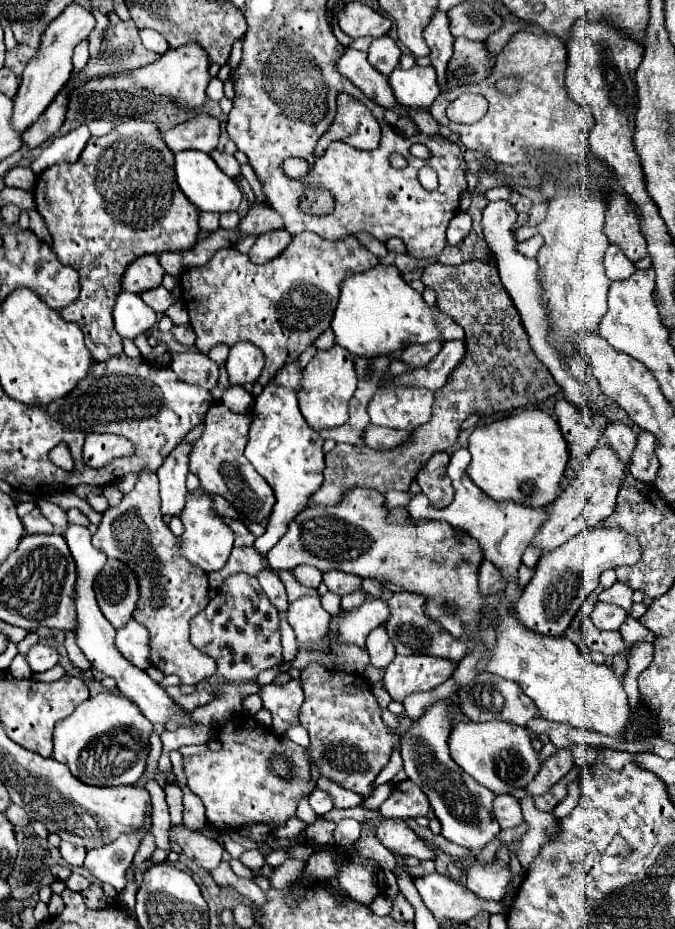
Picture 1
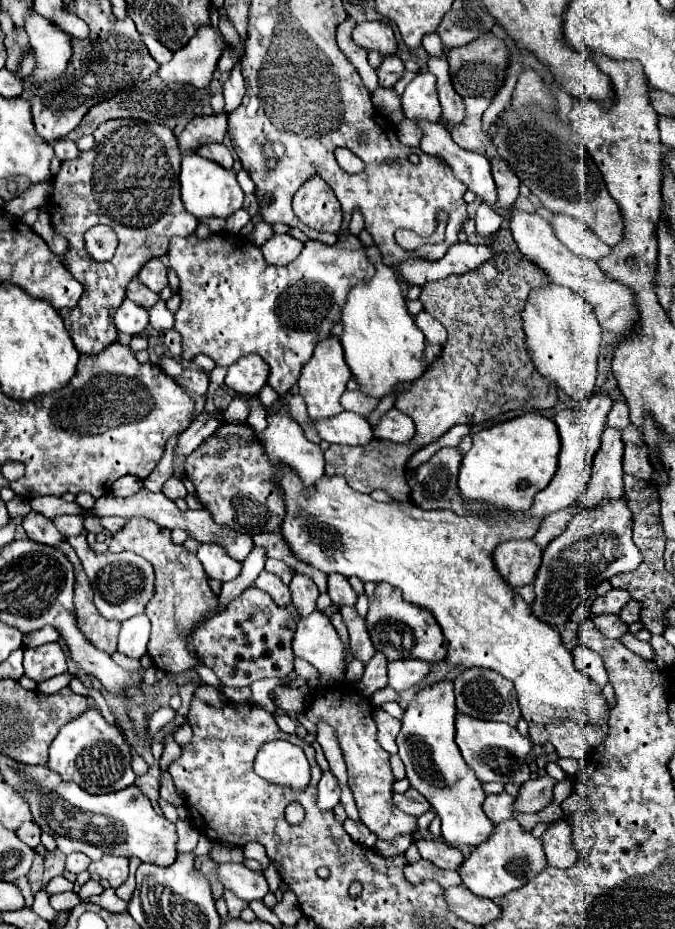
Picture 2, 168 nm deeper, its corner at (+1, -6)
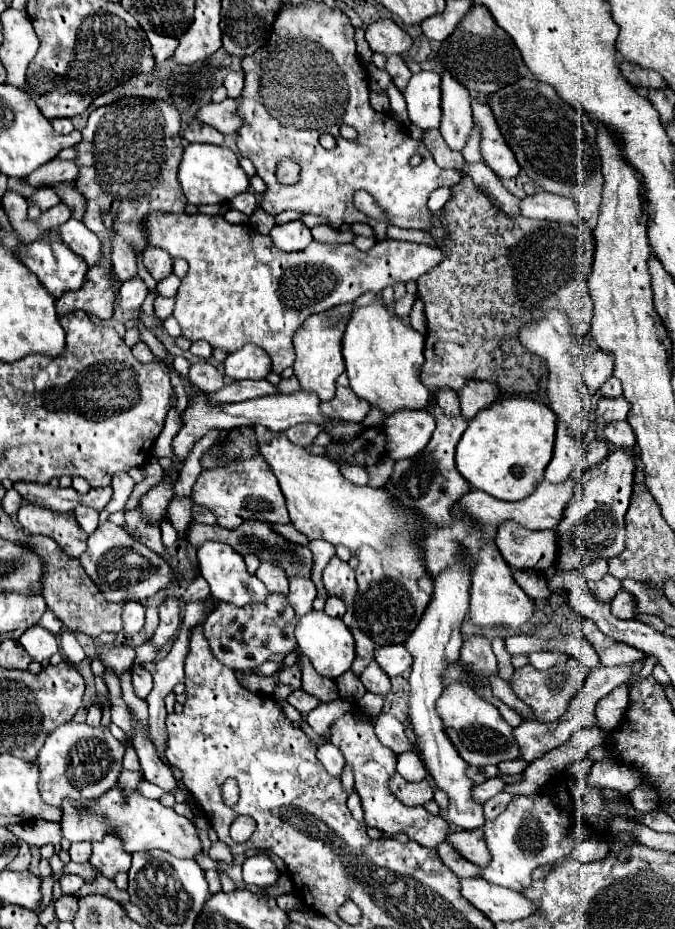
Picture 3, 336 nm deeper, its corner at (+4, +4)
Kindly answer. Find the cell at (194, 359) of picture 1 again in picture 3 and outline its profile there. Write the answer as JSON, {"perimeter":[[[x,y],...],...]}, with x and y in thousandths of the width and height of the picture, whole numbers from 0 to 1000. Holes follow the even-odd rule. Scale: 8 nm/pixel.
{"perimeter":[[[310,390],[283,392],[277,407],[280,407],[280,411],[283,411],[286,416],[292,416],[298,422],[319,422],[319,420],[324,420],[324,418],[333,413],[327,400],[324,400],[316,392],[310,392]]]}

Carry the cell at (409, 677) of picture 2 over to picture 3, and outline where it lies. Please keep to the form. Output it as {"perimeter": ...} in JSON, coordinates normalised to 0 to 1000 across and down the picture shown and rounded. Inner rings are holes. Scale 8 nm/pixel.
{"perimeter":[[[591,693],[591,695],[561,695],[556,700],[556,710],[564,717],[564,721],[570,721],[573,728],[591,728],[600,721],[606,721],[609,715],[612,715],[612,708],[597,693]]]}

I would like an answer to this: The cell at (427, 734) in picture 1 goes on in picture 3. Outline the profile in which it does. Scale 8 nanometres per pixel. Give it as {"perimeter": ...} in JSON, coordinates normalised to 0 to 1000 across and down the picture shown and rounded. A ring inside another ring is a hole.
{"perimeter":[[[680,605],[677,609],[662,611],[644,624],[641,644],[624,670],[600,691],[603,700],[612,704],[612,721],[606,728],[606,747],[603,747],[603,760],[606,760],[603,771],[609,777],[609,786],[615,790],[615,803],[621,807],[624,820],[630,822],[639,840],[644,842],[644,848],[656,850],[665,859],[662,883],[680,889],[683,893],[704,893],[719,887],[716,868],[707,865],[698,857],[704,842],[692,835],[695,822],[683,816],[683,812],[677,812],[677,805],[671,803],[665,792],[659,792],[659,779],[653,777],[653,771],[644,764],[644,756],[659,741],[656,738],[659,721],[680,710],[680,700],[686,695],[680,676],[695,654],[695,629],[698,629],[695,614],[698,614],[695,605]]]}

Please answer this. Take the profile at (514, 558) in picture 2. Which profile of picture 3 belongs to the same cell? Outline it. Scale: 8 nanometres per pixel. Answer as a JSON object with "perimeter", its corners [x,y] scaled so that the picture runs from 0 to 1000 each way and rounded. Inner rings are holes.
{"perimeter":[[[745,562],[736,571],[733,586],[751,607],[763,614],[810,614],[822,603],[819,571],[778,571],[766,562]]]}

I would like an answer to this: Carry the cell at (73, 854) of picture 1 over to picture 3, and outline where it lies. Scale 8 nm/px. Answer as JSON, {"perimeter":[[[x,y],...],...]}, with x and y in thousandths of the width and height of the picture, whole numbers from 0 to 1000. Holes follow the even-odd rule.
{"perimeter":[[[114,906],[114,909],[105,909],[105,913],[102,913],[102,921],[108,928],[129,928],[132,919],[135,919],[132,906]]]}

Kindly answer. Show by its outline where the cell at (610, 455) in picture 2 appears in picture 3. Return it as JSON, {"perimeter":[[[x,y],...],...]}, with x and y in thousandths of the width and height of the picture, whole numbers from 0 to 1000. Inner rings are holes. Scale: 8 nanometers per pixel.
{"perimeter":[[[920,426],[911,431],[902,428],[890,428],[884,433],[884,441],[881,441],[881,469],[896,474],[896,467],[890,467],[890,463],[896,463],[896,454],[914,454],[914,452],[926,452],[929,443],[932,443],[932,433]]]}

